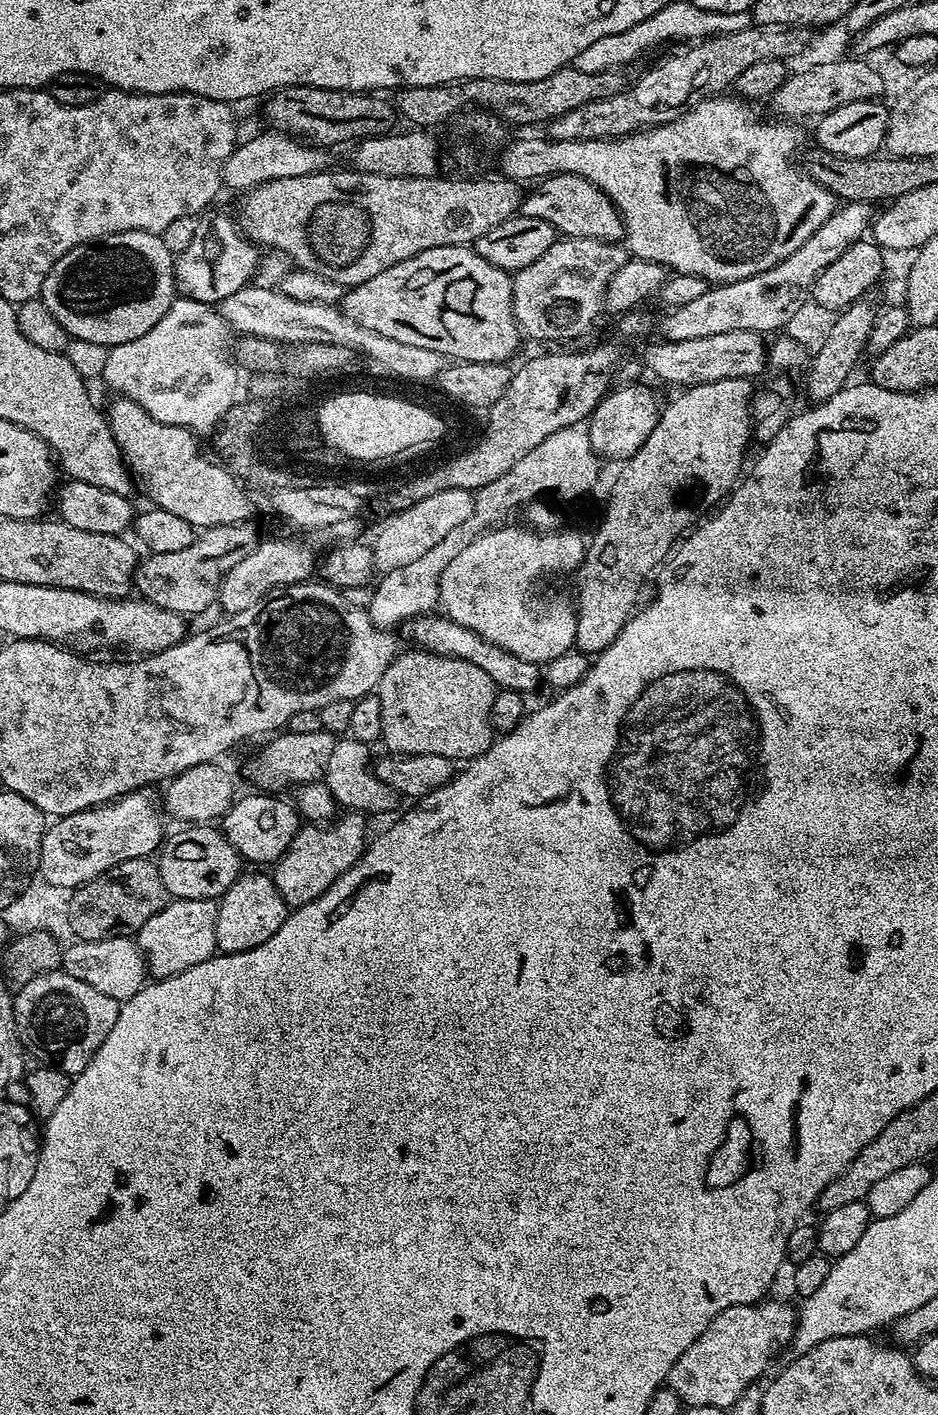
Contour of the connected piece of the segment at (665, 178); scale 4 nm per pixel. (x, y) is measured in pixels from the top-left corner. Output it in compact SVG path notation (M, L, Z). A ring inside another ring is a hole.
M717 94L699 100L691 110L685 112L684 115L678 117L674 122L662 124L659 128L633 132L630 136L618 136L614 140L558 142L540 135L541 137L532 136L529 140L516 140L513 144L511 141L505 143L502 151L499 153L499 175L503 179L517 182L525 182L524 180L539 182L546 176L561 176L562 174L574 174L575 176L586 178L590 182L594 182L594 186L598 186L603 190L610 198L610 202L614 202L614 206L620 211L620 217L624 219L626 247L635 259L649 260L655 264L662 264L665 269L671 270L676 274L700 276L713 285L729 284L735 280L750 278L754 274L762 274L766 270L778 266L778 262L790 258L790 254L794 254L794 250L798 250L798 246L802 246L802 242L806 242L806 238L810 238L814 234L814 230L818 230L818 226L822 226L822 222L826 222L826 218L830 218L838 207L836 197L812 181L807 172L798 167L797 161L796 164L792 161L792 155L795 154L796 147L800 144L800 132L796 129L799 127L793 126L788 122L781 122L776 118L759 120L752 113L752 108L753 105L739 95Z

